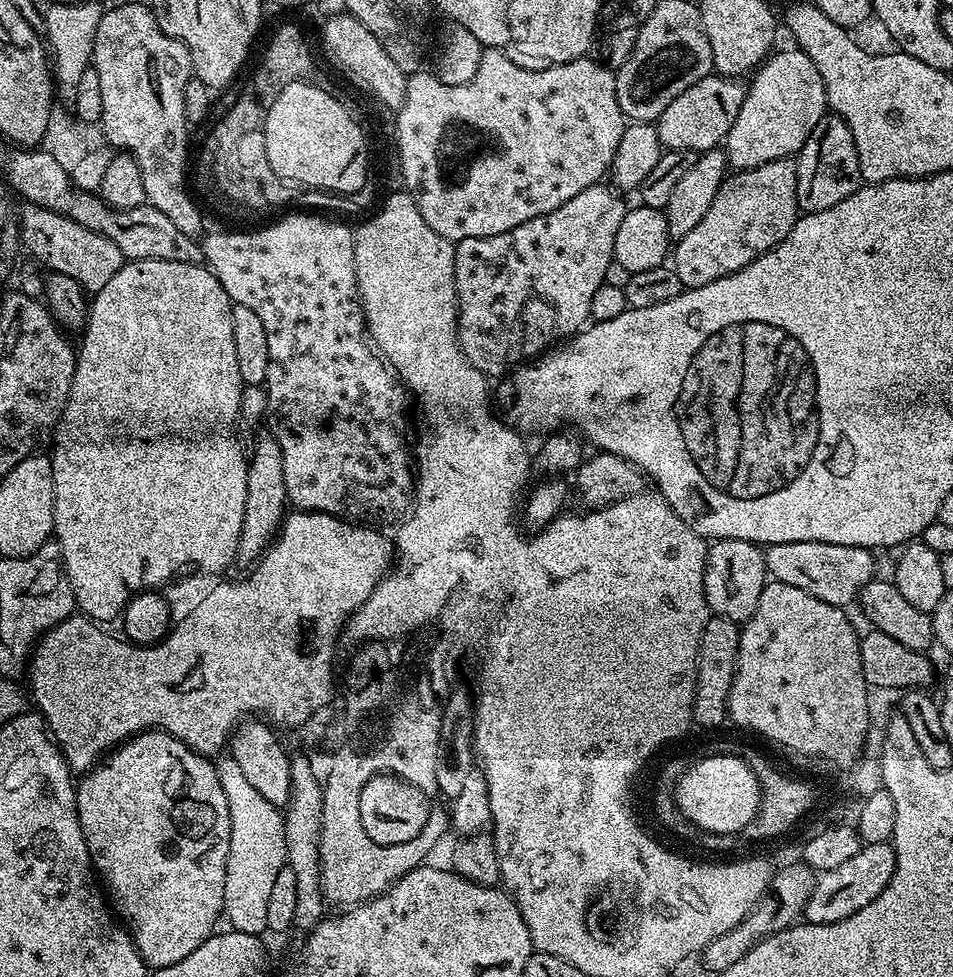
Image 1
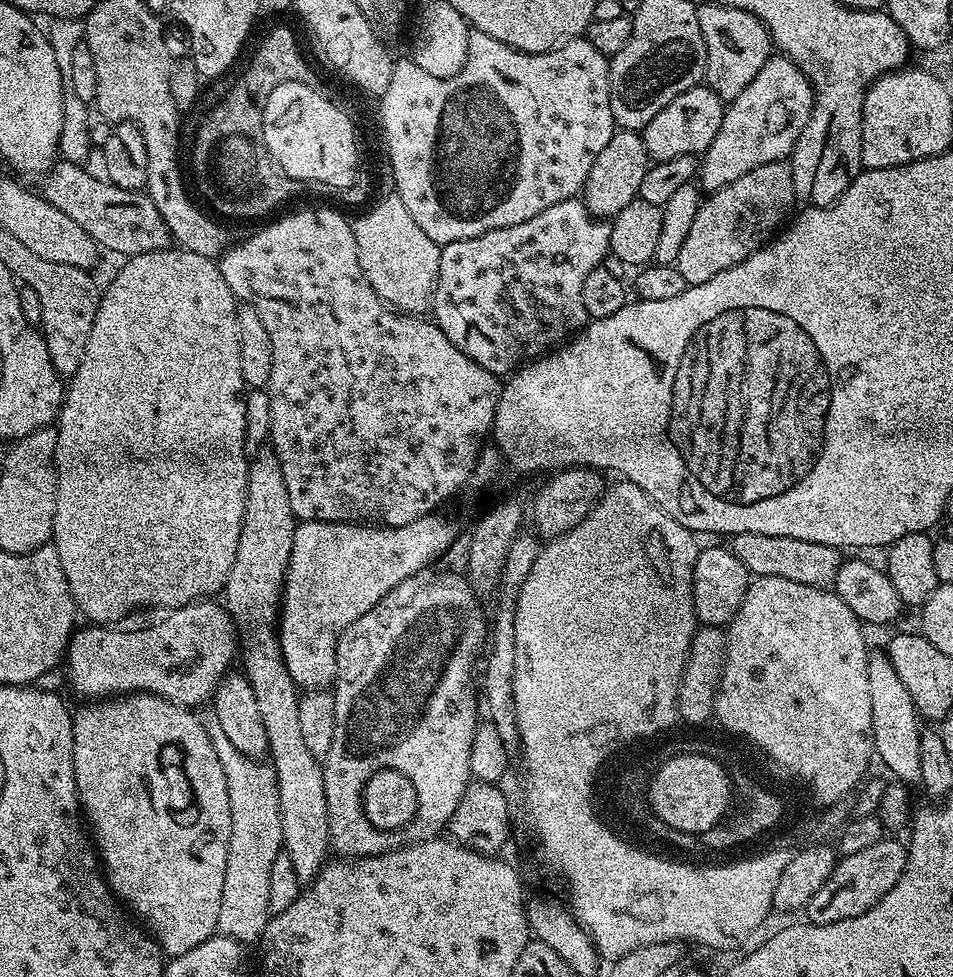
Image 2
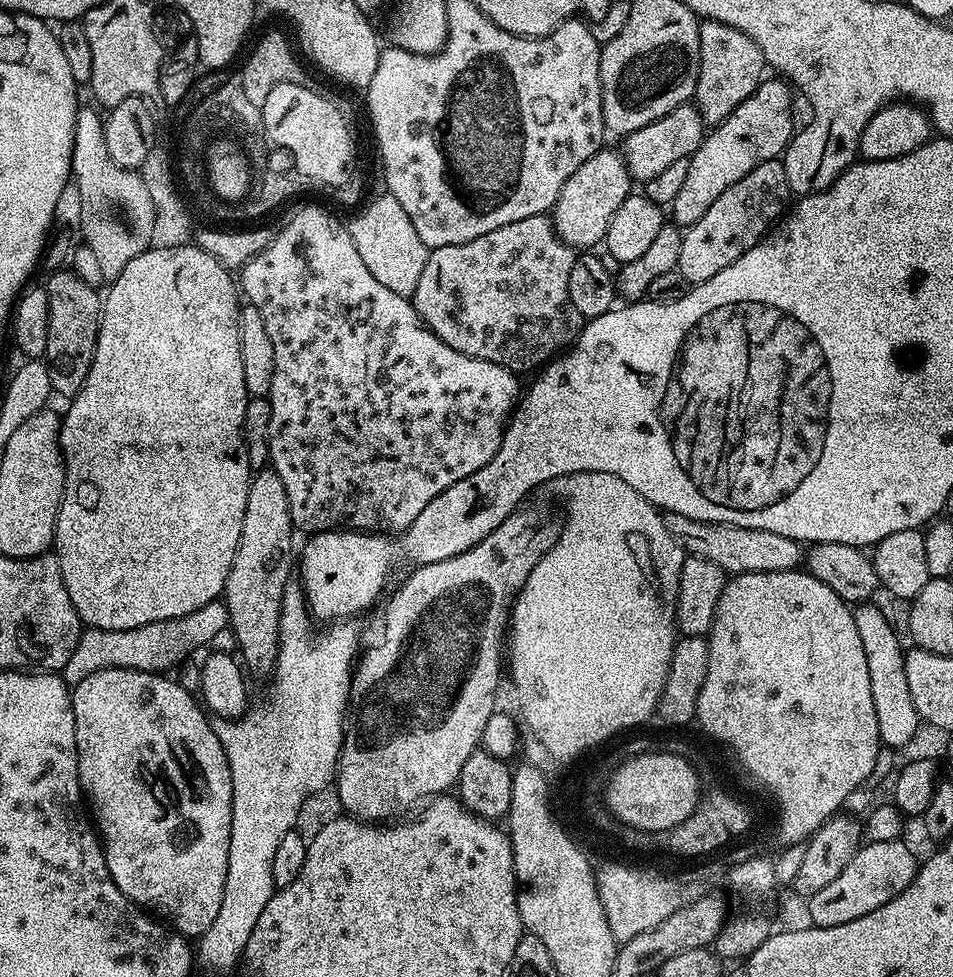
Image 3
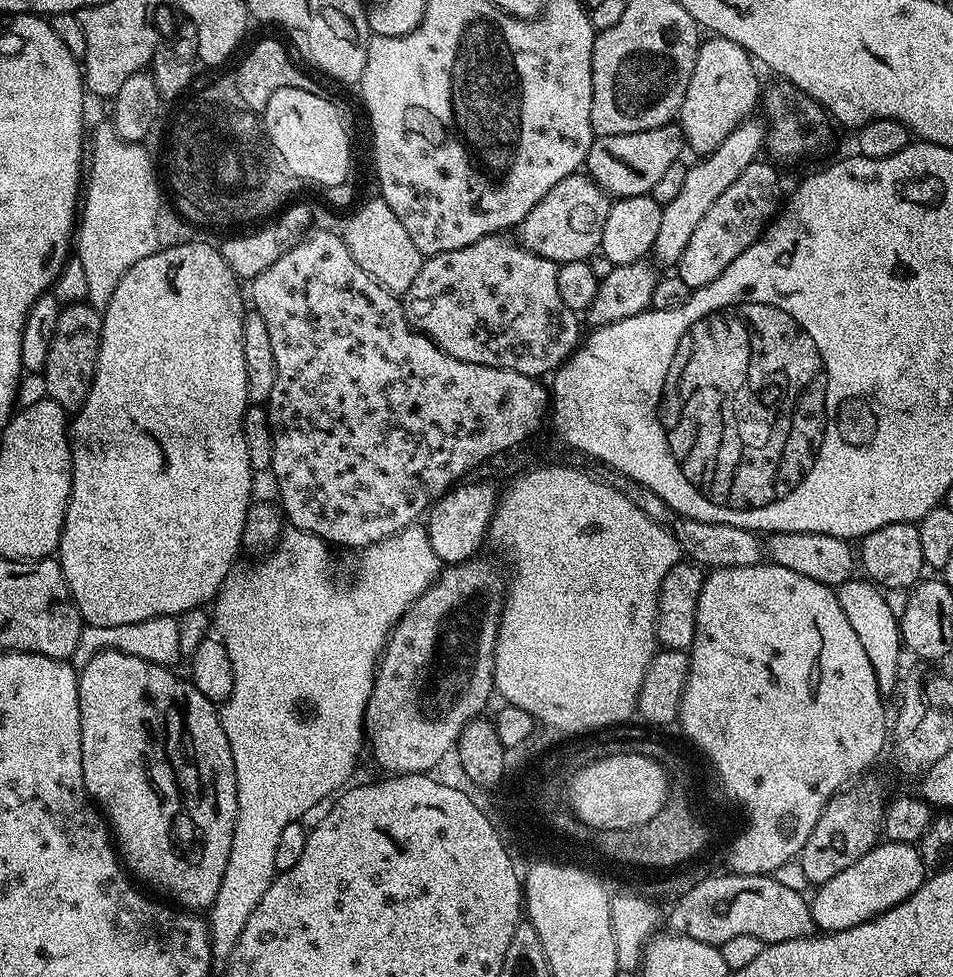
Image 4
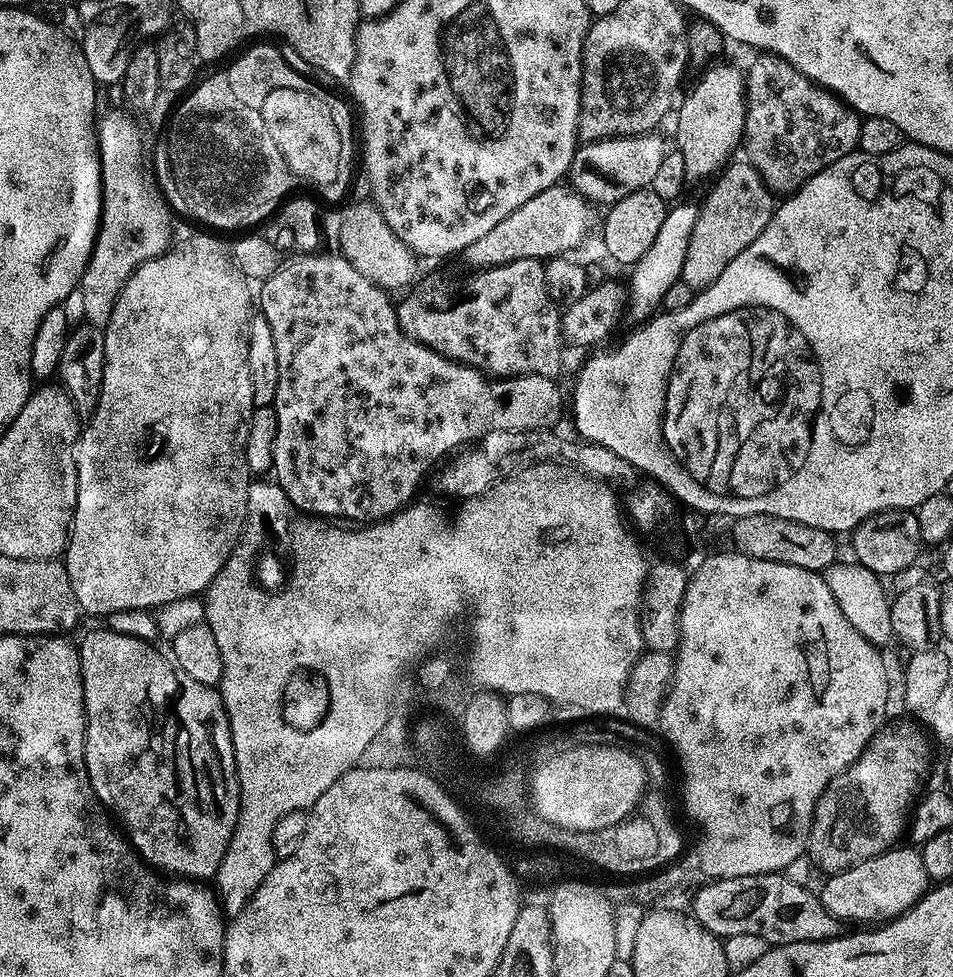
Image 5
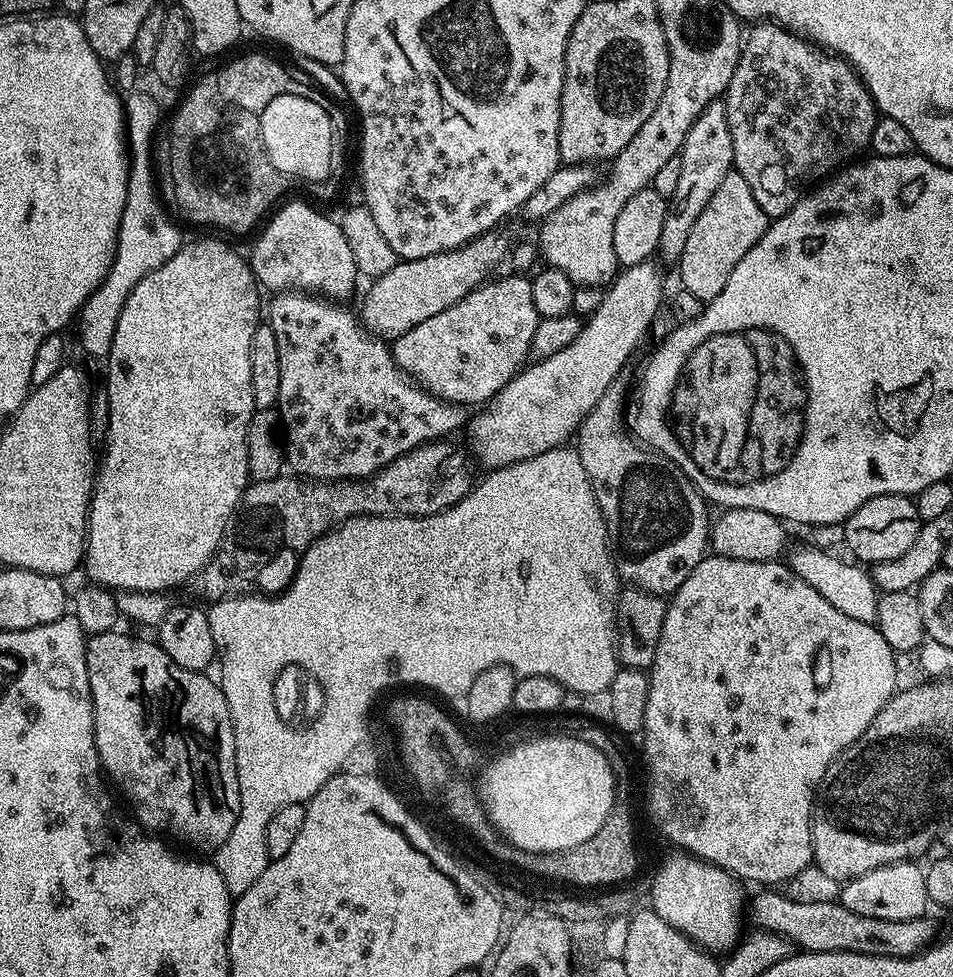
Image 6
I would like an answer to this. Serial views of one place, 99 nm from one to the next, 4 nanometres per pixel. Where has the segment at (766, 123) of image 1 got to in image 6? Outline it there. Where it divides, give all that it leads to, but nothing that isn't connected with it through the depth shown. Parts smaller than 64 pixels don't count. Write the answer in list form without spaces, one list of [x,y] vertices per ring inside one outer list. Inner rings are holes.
[[[643,260],[638,266],[630,266],[629,268],[623,269],[611,281],[610,287],[607,289],[609,292],[601,298],[600,305],[596,308],[596,313],[589,320],[585,319],[583,321],[578,338],[574,338],[574,342],[570,342],[570,346],[566,346],[566,350],[558,350],[558,354],[550,354],[550,358],[529,363],[527,367],[517,372],[516,377],[499,394],[492,397],[487,407],[481,411],[485,412],[472,424],[472,448],[470,447],[470,452],[479,463],[481,460],[485,464],[485,469],[495,470],[497,468],[505,468],[511,464],[517,464],[523,460],[534,458],[538,454],[546,454],[546,450],[554,450],[555,448],[567,445],[575,437],[580,424],[590,414],[590,410],[594,410],[594,406],[598,406],[598,398],[602,398],[602,394],[606,394],[606,390],[617,383],[616,375],[623,370],[624,363],[635,354],[636,347],[643,342],[644,335],[647,334],[648,327],[651,326],[652,319],[655,318],[656,311],[660,308],[660,299],[664,296],[664,276],[660,273],[659,266],[661,267],[659,263],[653,262],[652,260]]]

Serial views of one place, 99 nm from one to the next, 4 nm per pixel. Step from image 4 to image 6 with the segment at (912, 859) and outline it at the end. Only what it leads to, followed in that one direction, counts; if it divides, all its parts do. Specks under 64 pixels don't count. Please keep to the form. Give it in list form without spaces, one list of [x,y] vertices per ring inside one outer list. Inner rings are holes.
[[[901,862],[878,866],[878,870],[870,870],[870,874],[847,881],[838,895],[839,903],[844,904],[846,910],[854,910],[854,914],[866,914],[866,918],[913,920],[923,916],[929,911],[930,901],[926,894],[924,868],[918,865],[916,862]]]

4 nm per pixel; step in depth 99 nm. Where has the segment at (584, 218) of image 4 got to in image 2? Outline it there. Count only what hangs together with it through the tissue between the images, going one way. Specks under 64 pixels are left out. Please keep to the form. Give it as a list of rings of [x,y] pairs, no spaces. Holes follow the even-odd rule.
[[[618,130],[612,138],[606,150],[598,154],[594,166],[590,170],[587,182],[582,189],[582,199],[587,208],[597,218],[614,218],[630,202],[637,199],[642,186],[642,178],[648,173],[650,157],[644,137],[636,130]]]

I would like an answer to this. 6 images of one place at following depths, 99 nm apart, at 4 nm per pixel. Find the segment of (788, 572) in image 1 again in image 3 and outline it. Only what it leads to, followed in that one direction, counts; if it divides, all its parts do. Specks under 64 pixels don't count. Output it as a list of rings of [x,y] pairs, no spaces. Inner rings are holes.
[[[664,512],[663,517],[666,526],[672,532],[672,537],[684,547],[687,555],[706,558],[706,562],[714,562],[714,566],[721,568],[725,574],[790,572],[801,567],[801,541],[791,540],[782,534],[722,522],[702,522],[694,518],[686,518],[686,514],[673,512]]]

